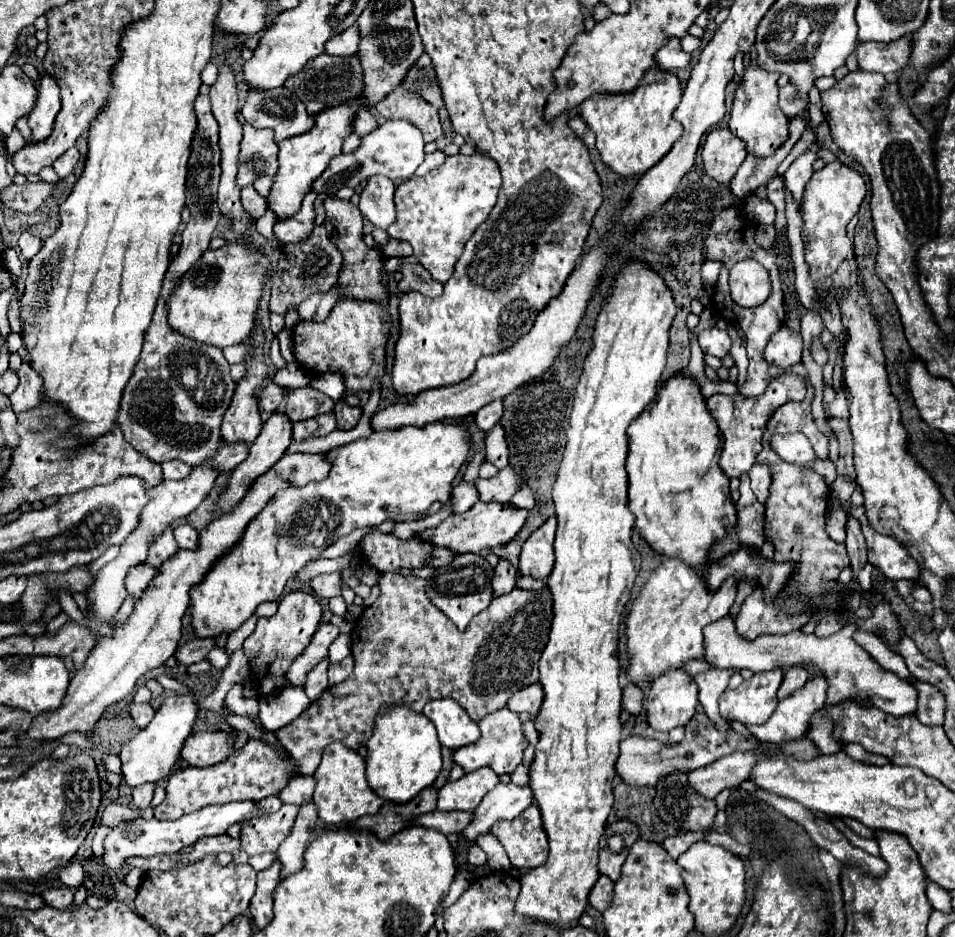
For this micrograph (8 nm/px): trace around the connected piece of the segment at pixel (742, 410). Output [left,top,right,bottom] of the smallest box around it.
[706,372,806,476]

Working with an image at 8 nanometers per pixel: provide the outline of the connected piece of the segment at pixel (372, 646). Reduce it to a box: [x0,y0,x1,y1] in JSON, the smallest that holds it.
[276,574,552,776]

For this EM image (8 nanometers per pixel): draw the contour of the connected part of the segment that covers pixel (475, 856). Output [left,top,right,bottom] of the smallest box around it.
[468,846,486,866]

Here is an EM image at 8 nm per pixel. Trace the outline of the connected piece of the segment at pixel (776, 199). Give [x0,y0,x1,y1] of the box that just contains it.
[767,176,787,231]

